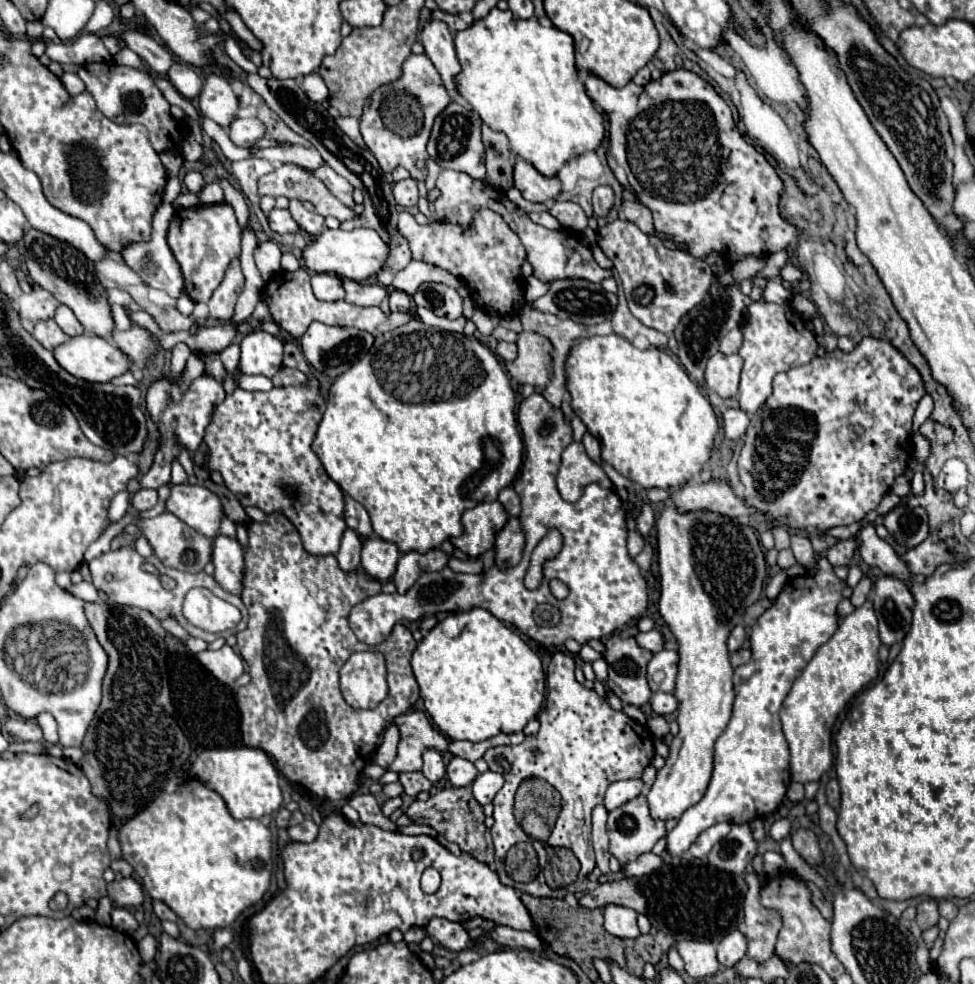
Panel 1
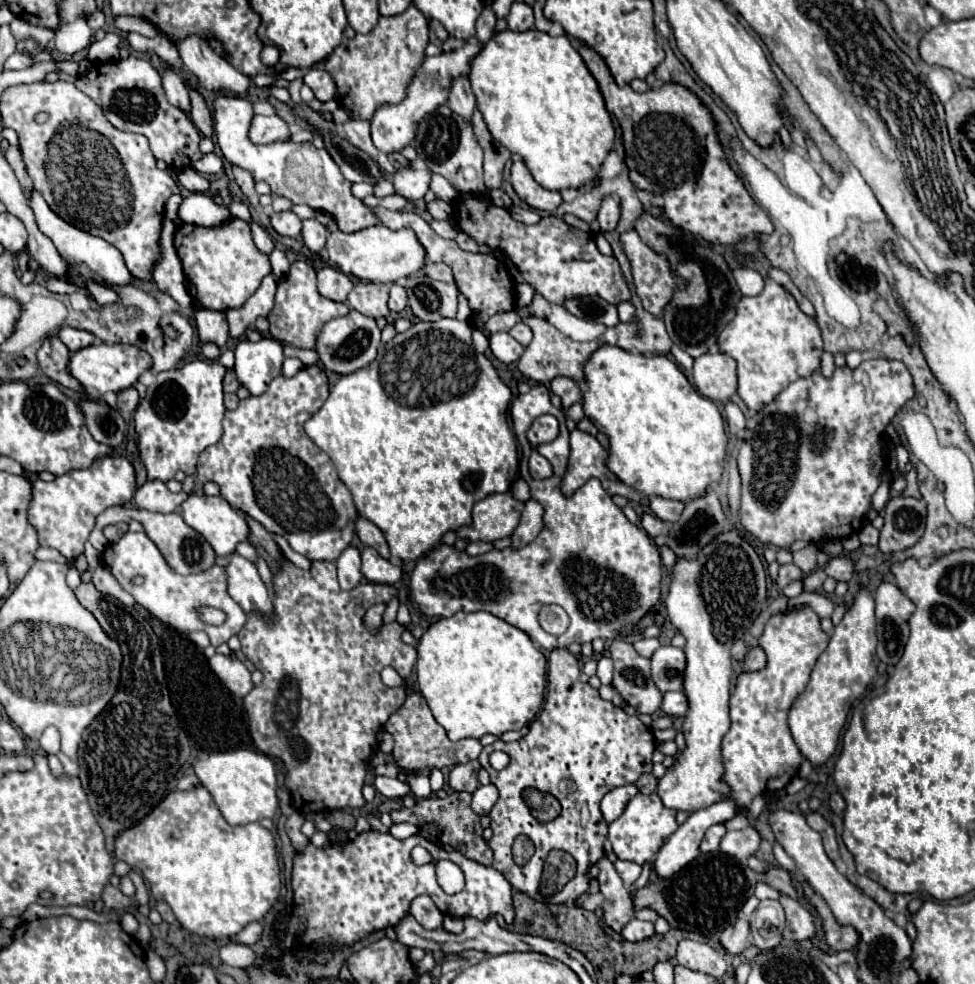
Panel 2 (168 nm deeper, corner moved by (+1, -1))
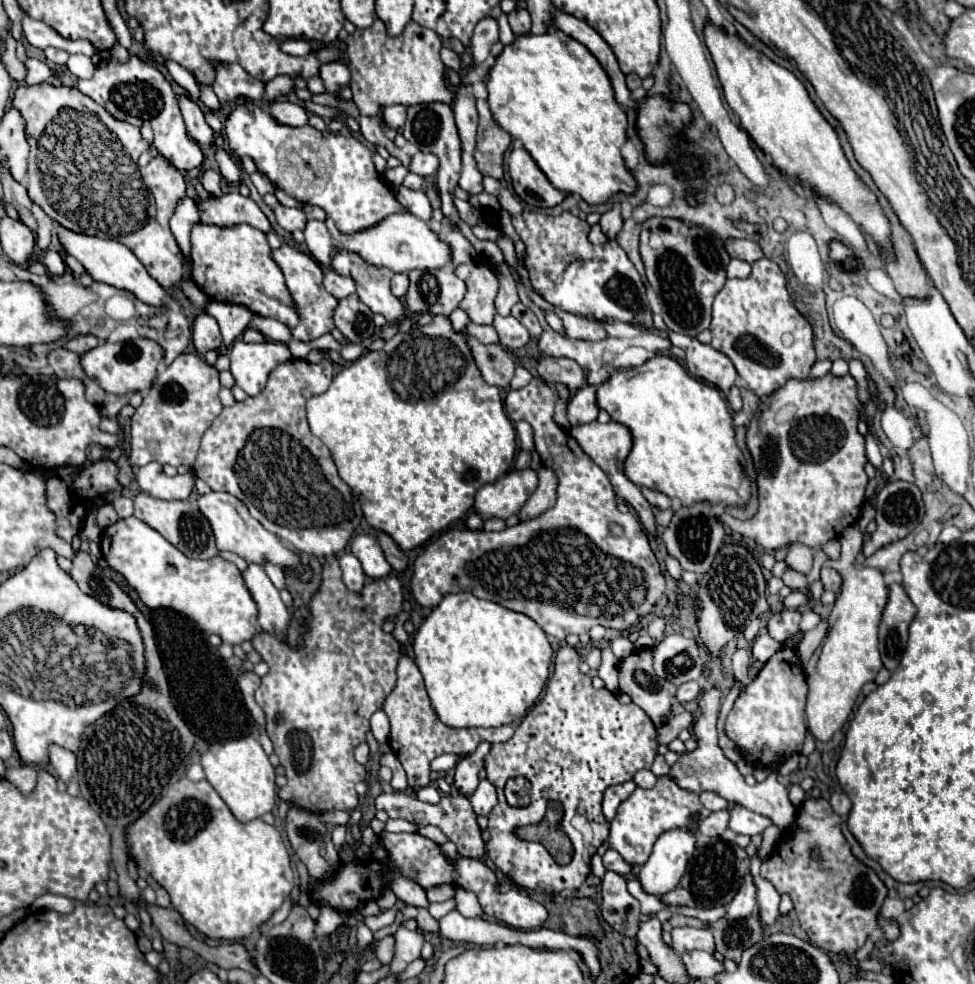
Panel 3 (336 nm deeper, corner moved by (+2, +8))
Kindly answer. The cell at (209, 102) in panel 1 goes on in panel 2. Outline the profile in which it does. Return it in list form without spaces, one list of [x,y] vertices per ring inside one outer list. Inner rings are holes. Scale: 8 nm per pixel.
[[[218,97],[214,101],[214,129],[218,137],[218,145],[224,157],[246,171],[252,173],[254,181],[266,181],[272,187],[272,193],[278,197],[290,199],[294,205],[306,203],[314,211],[328,213],[334,217],[336,225],[344,233],[356,233],[360,229],[378,225],[378,217],[372,207],[364,205],[362,199],[356,199],[350,193],[352,183],[344,179],[340,167],[334,163],[326,149],[316,149],[310,141],[306,143],[270,143],[256,145],[248,137],[248,129],[254,117],[252,103],[242,97]]]

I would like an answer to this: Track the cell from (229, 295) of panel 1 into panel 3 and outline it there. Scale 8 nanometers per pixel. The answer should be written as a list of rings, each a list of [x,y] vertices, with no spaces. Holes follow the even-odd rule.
[[[201,312],[193,322],[193,344],[197,352],[207,352],[223,344],[223,338],[219,334],[219,324],[207,312]]]

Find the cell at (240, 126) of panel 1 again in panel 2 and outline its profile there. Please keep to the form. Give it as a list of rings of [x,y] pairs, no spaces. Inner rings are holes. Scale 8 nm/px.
[[[267,102],[253,104],[254,121],[250,127],[250,139],[254,143],[274,143],[274,141],[288,141],[290,129],[288,123],[282,121],[273,107]]]

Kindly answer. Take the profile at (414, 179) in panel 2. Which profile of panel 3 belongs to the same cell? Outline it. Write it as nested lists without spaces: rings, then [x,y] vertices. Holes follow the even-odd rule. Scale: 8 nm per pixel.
[[[417,152],[417,154],[411,158],[411,162],[409,162],[407,168],[409,168],[409,172],[413,172],[413,174],[419,174],[419,176],[423,176],[423,178],[429,178],[429,176],[433,176],[433,174],[437,172],[439,160],[437,160],[435,154]]]

